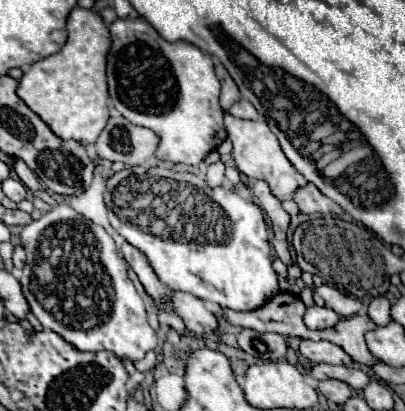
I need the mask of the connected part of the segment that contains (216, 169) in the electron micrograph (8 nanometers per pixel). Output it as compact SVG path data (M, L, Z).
M215 162L215 164L209 166L209 170L205 174L205 182L211 184L211 188L217 188L217 186L225 184L225 166L223 166L223 162Z

